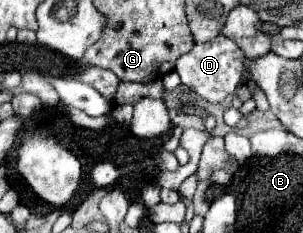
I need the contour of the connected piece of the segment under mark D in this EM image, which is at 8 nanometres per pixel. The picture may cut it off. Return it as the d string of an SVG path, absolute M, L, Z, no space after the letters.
M216 36L210 42L196 44L188 54L180 56L176 62L176 72L180 74L182 84L208 102L222 102L226 96L230 96L242 80L242 70L244 70L244 52L236 42L224 36Z

